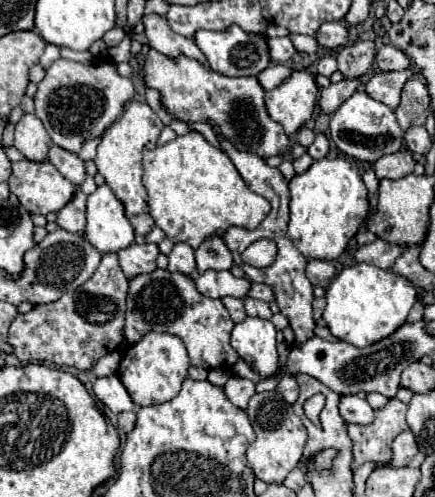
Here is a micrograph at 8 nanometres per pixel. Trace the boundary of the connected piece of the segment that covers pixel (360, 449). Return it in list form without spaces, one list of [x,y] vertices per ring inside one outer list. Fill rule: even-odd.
[[[393,397],[383,409],[375,411],[373,423],[369,425],[347,423],[347,433],[349,439],[353,441],[351,471],[355,471],[363,463],[373,463],[375,467],[385,467],[391,463],[393,439],[409,429],[405,413],[407,405]]]

